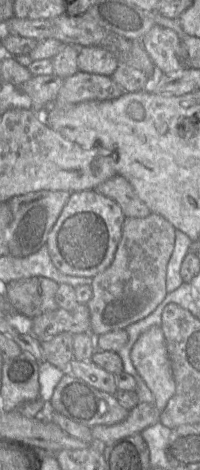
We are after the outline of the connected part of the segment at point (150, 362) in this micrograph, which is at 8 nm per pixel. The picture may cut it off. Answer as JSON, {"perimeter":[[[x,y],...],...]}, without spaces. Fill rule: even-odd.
{"perimeter":[[[153,326],[139,336],[132,347],[131,360],[152,392],[154,405],[162,412],[176,386],[161,326]]]}

